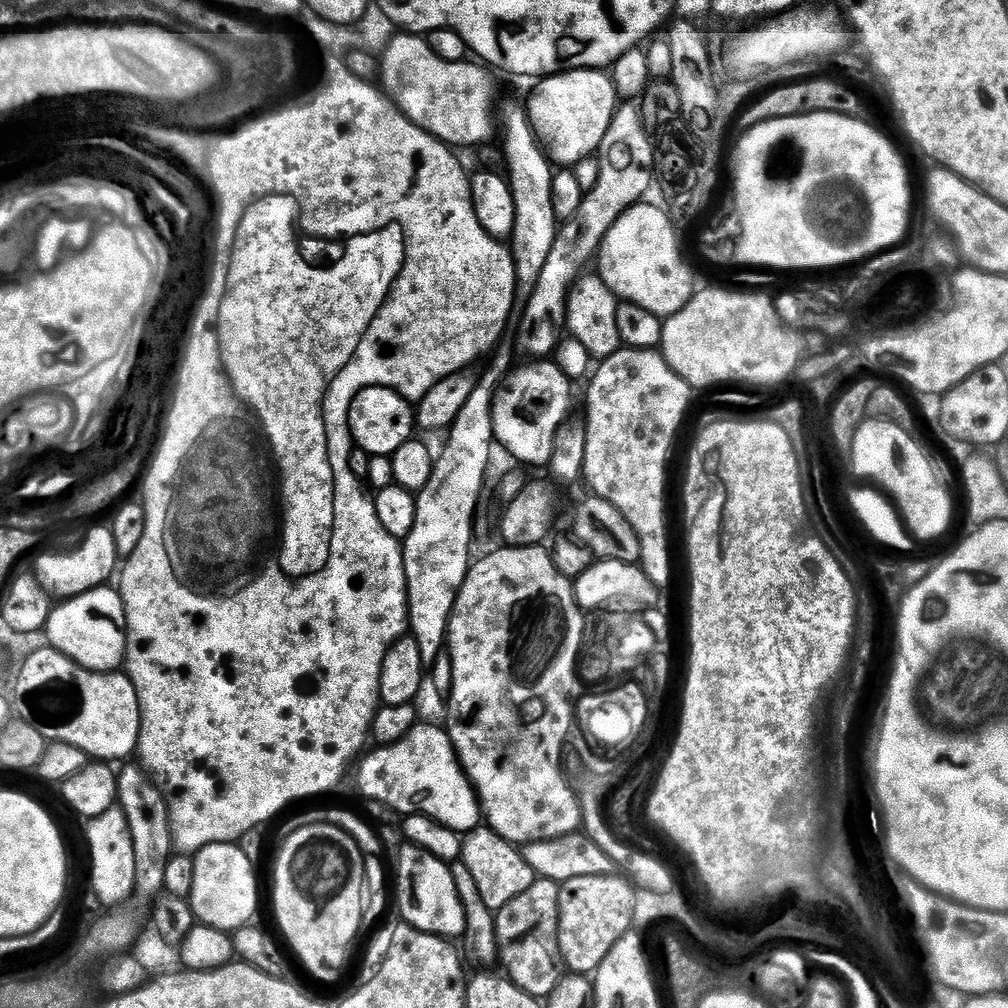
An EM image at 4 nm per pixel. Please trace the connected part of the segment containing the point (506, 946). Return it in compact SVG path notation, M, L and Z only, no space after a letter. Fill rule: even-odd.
M537 878L530 890L518 894L514 902L506 902L506 906L499 908L495 918L496 950L499 963L504 963L503 971L507 979L517 984L526 994L537 998L548 997L562 977L558 942L560 884L555 880Z

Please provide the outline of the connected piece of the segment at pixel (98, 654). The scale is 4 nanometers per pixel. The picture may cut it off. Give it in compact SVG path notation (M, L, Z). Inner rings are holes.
M101 586L65 599L51 609L46 625L47 643L91 672L114 672L125 663L128 654L127 627L119 591Z

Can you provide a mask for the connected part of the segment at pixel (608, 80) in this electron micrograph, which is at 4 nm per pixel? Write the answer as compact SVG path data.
M594 68L561 70L537 83L540 85L532 101L527 101L526 111L541 145L557 165L575 166L599 149L616 113L615 83L617 81L607 71Z

